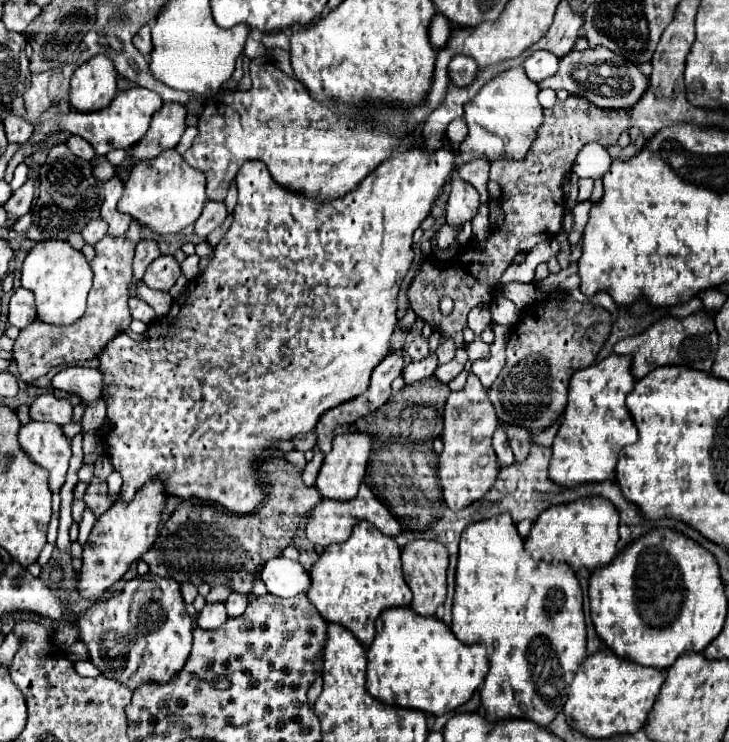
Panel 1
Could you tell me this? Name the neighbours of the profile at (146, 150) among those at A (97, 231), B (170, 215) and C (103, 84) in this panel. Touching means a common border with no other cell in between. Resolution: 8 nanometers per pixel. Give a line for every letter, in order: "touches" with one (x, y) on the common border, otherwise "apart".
A: apart
B: touches (154, 157)
C: apart

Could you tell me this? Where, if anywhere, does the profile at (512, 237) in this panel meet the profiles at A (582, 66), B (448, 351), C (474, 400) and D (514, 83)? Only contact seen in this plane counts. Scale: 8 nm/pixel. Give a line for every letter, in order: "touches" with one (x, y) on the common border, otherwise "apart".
A: touches (596, 104)
B: touches (452, 339)
C: apart
D: touches (529, 147)

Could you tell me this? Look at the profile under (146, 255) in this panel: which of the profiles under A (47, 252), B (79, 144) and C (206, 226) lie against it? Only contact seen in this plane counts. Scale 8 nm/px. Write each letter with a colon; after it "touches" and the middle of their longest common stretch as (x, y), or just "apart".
A: apart
B: apart
C: apart

